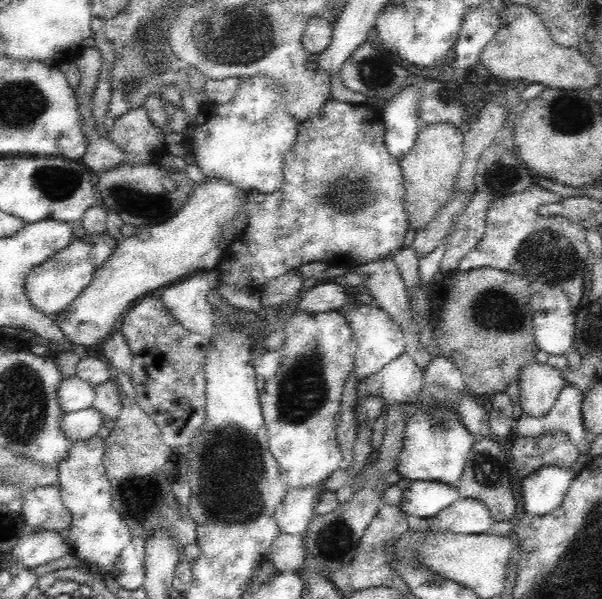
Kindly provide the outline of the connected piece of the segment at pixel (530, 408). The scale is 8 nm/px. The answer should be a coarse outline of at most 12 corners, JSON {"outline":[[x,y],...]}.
{"outline":[[528,362],[517,383],[523,412],[548,415],[568,384],[560,369]]}

